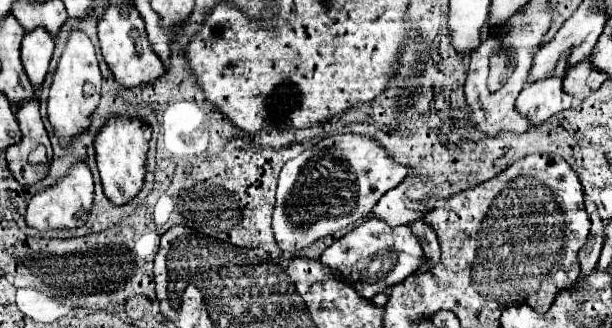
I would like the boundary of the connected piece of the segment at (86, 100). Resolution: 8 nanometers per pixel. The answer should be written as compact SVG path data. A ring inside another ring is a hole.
M73 28L69 32L67 44L55 68L49 98L47 98L49 122L53 124L55 134L61 138L61 144L67 146L77 132L83 132L85 128L89 128L89 116L99 104L99 94L101 94L101 72L95 56L95 46L83 30Z

